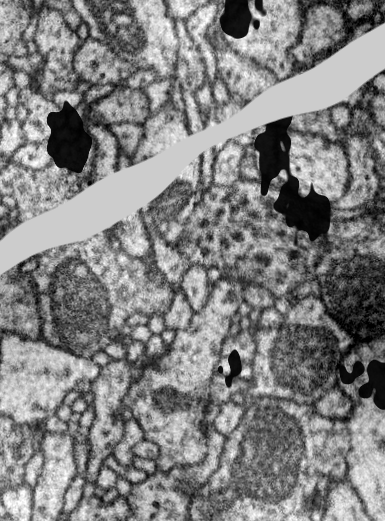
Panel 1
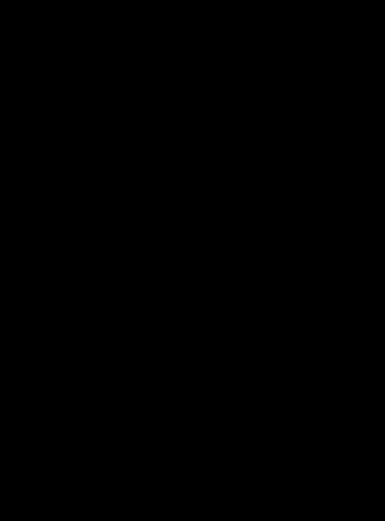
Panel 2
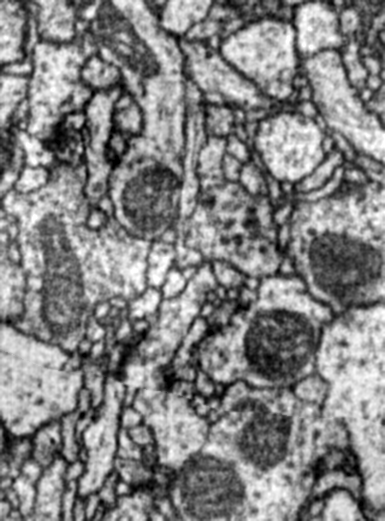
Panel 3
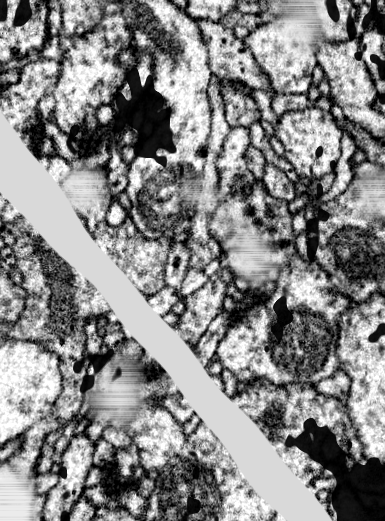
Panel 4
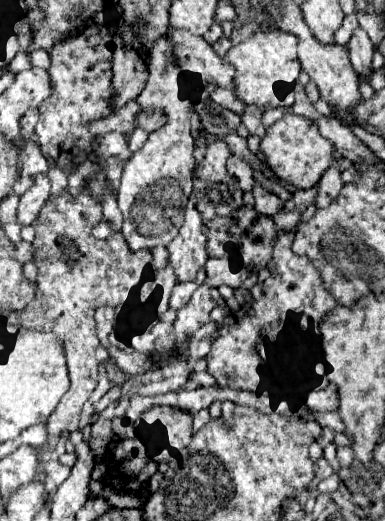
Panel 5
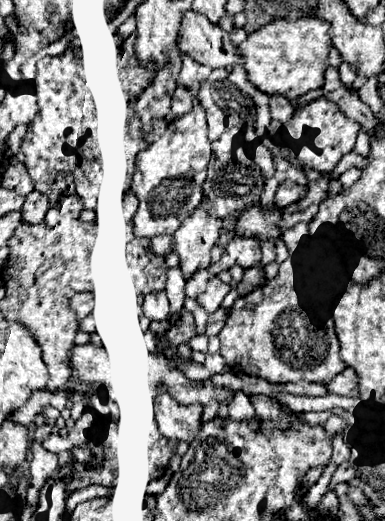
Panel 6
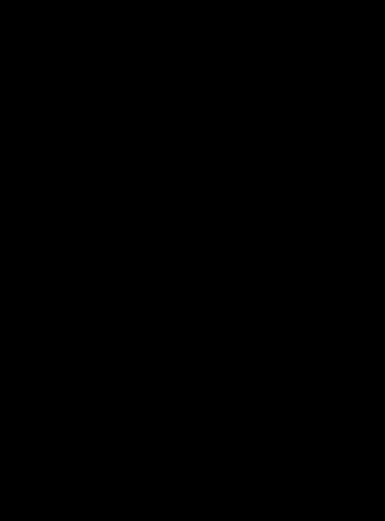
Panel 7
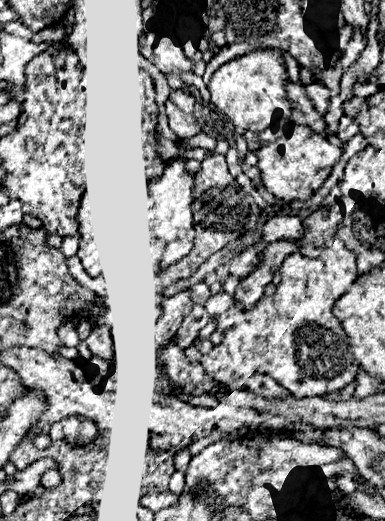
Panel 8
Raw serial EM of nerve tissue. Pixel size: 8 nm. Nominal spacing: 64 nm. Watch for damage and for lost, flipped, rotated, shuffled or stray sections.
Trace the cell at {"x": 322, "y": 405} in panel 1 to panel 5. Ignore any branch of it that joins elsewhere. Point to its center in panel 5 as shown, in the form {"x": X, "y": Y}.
{"x": 327, "y": 400}

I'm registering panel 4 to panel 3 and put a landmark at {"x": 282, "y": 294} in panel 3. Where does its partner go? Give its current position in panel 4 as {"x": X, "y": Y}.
{"x": 304, "y": 288}

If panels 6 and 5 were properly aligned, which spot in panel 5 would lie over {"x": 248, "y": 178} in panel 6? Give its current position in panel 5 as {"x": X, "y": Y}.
{"x": 228, "y": 194}

